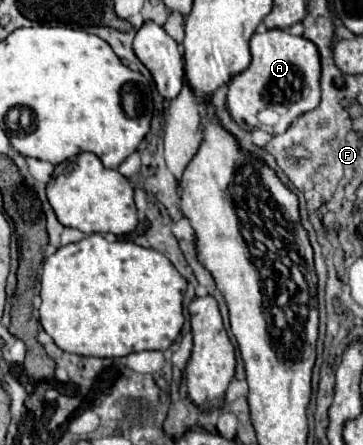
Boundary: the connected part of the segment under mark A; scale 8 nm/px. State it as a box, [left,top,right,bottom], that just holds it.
[228,29,320,135]

